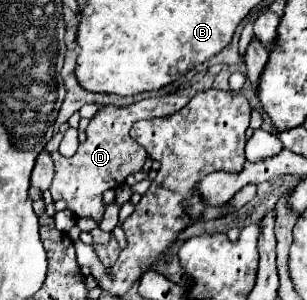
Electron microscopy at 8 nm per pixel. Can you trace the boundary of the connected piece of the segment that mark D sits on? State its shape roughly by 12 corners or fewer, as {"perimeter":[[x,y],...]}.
{"perimeter":[[162,95],[102,107],[72,157],[52,153],[54,201],[102,223],[102,193],[148,157],[130,137],[140,119],[176,113]]}

